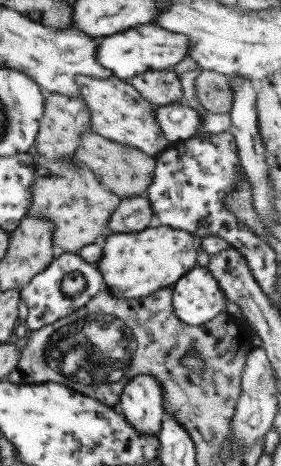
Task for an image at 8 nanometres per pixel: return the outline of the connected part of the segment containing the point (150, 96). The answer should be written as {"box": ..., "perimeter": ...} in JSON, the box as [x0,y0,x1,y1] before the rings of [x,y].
{"box":[127,69,182,106],"perimeter":[[[168,69],[150,70],[127,80],[151,106],[165,106],[182,101],[179,78]]]}

